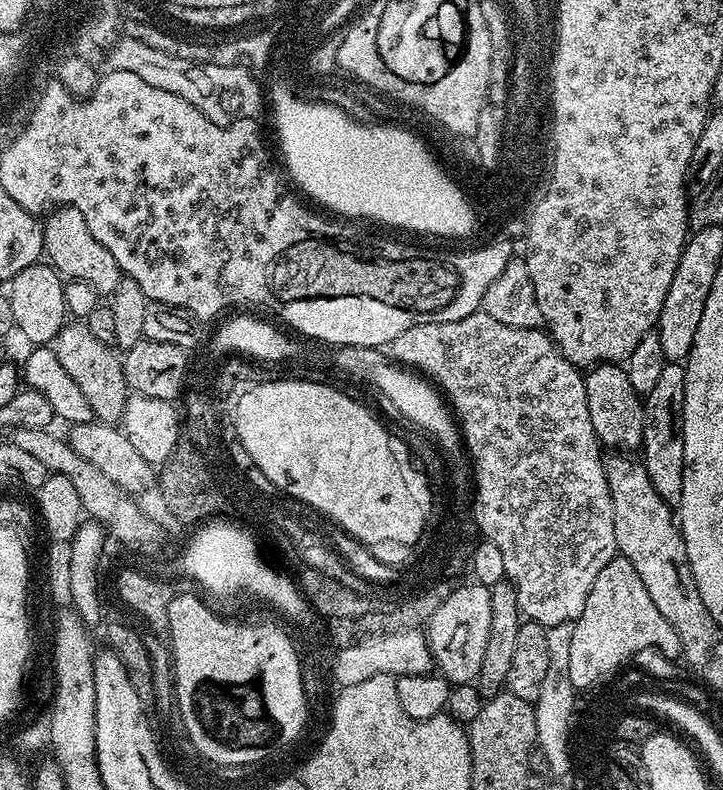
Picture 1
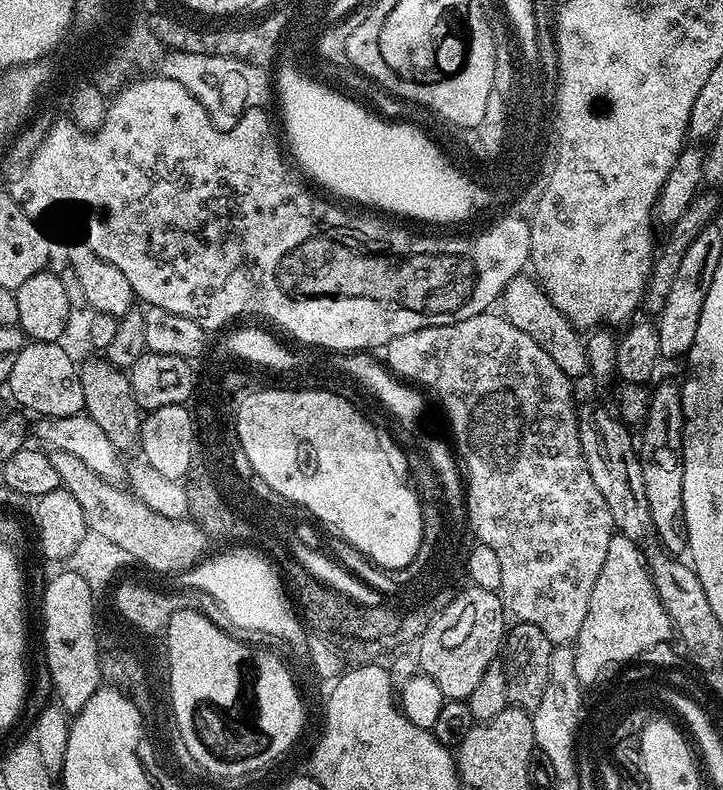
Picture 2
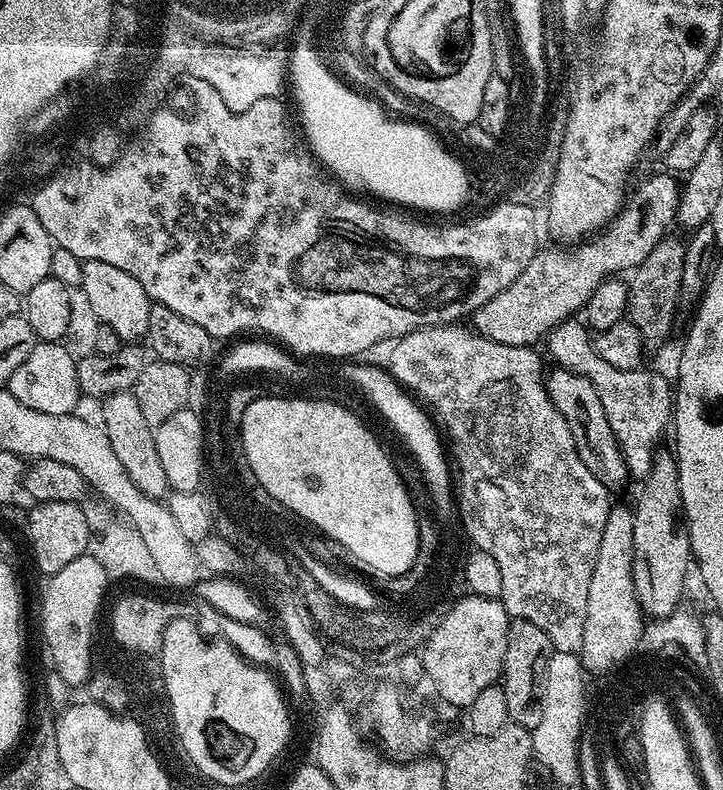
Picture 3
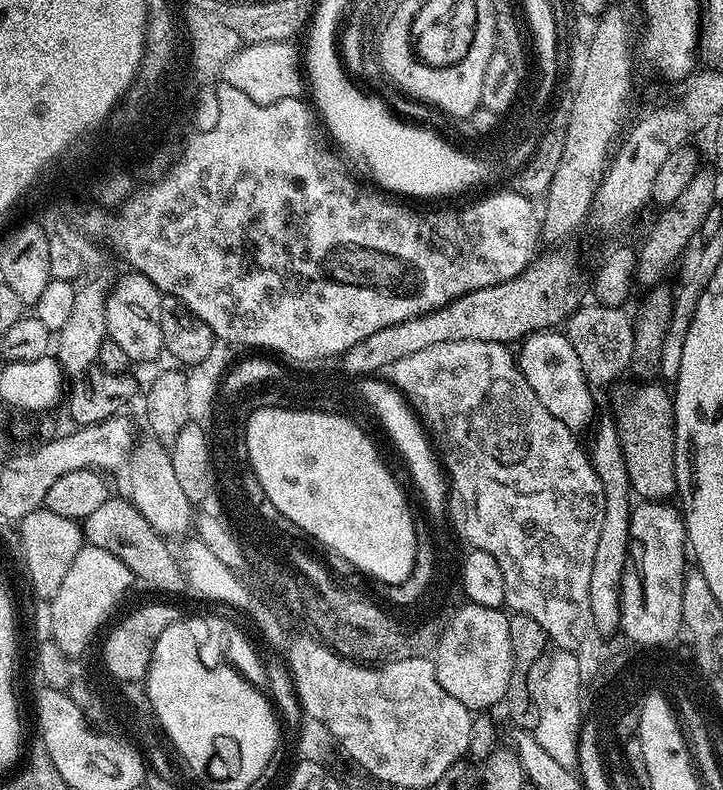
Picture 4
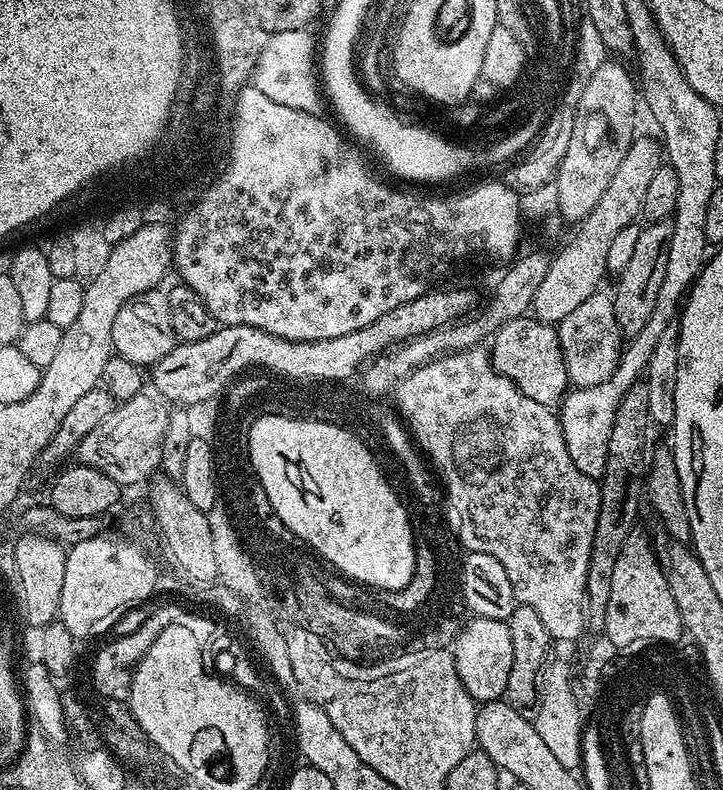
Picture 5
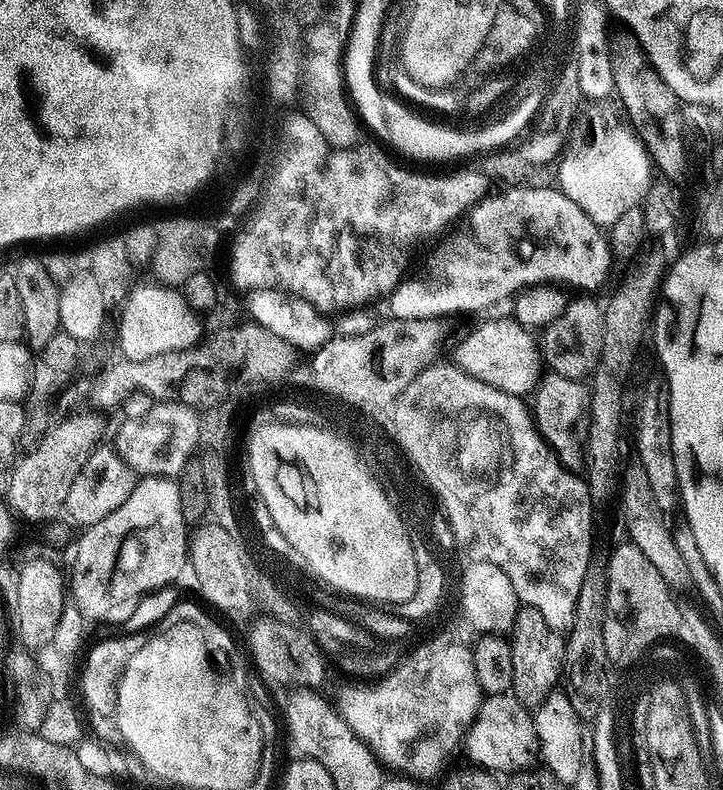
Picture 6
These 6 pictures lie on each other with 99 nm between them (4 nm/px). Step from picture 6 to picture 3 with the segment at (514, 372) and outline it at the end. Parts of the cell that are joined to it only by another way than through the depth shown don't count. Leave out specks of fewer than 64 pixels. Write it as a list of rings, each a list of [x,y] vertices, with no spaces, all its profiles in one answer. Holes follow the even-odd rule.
[[[559,366],[547,373],[546,383],[558,414],[566,418],[566,426],[570,426],[570,434],[574,434],[574,446],[578,450],[578,458],[582,458],[582,463],[586,465],[586,470],[590,470],[590,474],[594,474],[594,478],[598,478],[598,482],[605,484],[609,490],[616,490],[624,483],[629,483],[628,467],[614,438],[614,430],[610,430],[610,422],[606,422],[606,410],[602,410],[598,390],[594,390],[586,377]]]

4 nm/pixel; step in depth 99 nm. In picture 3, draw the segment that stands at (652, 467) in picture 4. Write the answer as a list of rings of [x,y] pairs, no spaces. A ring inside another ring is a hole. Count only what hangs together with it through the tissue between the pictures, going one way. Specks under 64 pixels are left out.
[[[579,319],[563,320],[554,326],[546,337],[548,352],[552,355],[552,364],[570,370],[574,374],[586,377],[592,383],[594,390],[598,390],[598,399],[602,402],[602,410],[606,410],[606,422],[610,422],[610,430],[614,430],[614,438],[622,450],[622,456],[628,467],[629,477],[643,478],[650,474],[650,466],[654,462],[654,454],[658,450],[660,439],[664,431],[669,431],[674,420],[674,388],[660,372],[651,372],[648,366],[641,366],[634,370],[618,370],[618,366],[610,366],[606,358],[596,352],[594,336]]]

